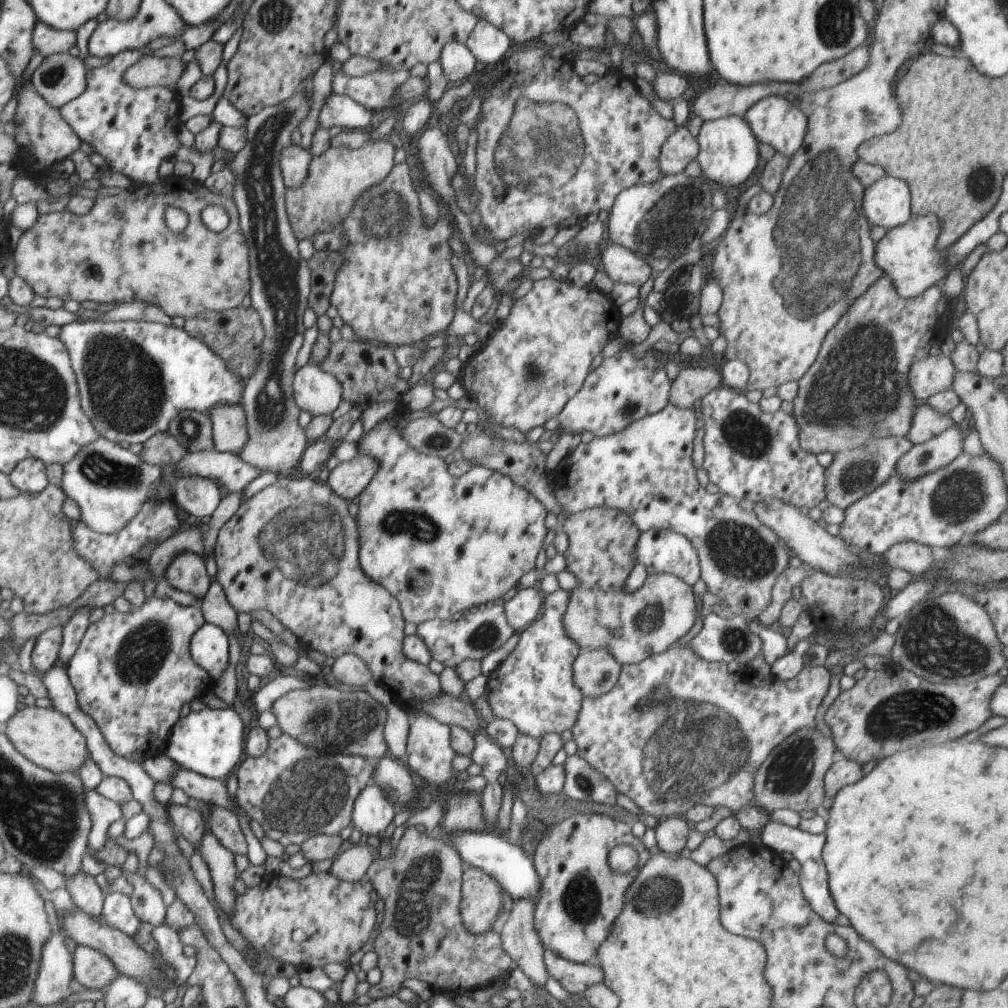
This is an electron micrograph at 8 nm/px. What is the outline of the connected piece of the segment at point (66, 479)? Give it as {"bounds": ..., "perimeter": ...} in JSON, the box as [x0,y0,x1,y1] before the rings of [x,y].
{"bounds":[61,438,162,534],"perimeter":[[[98,438],[93,445],[82,449],[72,462],[63,464],[61,487],[80,508],[80,522],[89,526],[90,530],[98,531],[98,534],[116,534],[118,530],[124,530],[134,520],[134,516],[140,512],[142,504],[151,496],[152,484],[162,475],[162,469],[137,457],[130,449],[124,449],[115,442]]]}

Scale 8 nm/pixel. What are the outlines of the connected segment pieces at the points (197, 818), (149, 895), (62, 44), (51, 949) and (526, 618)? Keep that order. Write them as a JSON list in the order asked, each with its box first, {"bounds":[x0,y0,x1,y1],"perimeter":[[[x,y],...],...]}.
[{"bounds":[166,801,206,848],"perimeter":[[[171,801],[166,805],[166,810],[168,810],[168,816],[172,820],[174,834],[184,836],[196,848],[199,848],[204,830],[206,830],[204,828],[204,818],[202,818],[200,811],[193,810],[187,805],[174,804]]]},{"bounds":[121,869,167,926],"perimeter":[[[123,869],[121,871],[134,887],[130,905],[136,917],[142,923],[150,923],[154,926],[165,925],[167,908],[163,903],[161,892],[147,882],[143,874],[129,873]]]},{"bounds":[33,21,76,57],"perimeter":[[[37,21],[33,30],[33,46],[43,57],[68,53],[74,44],[76,44],[76,31],[54,30],[54,27]]]},{"bounds":[34,930,75,1006],"perimeter":[[[56,930],[54,938],[46,942],[34,1003],[40,1006],[60,1004],[75,990],[73,952]]]},{"bounds":[504,586,544,633],"perimeter":[[[538,586],[519,590],[516,595],[504,602],[504,614],[506,622],[512,626],[515,633],[522,631],[538,618],[542,604],[544,604],[544,592]]]}]

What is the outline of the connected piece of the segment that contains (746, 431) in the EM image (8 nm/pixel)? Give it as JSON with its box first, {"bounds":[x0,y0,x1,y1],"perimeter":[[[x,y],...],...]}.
{"bounds":[701,386,826,509],"perimeter":[[[721,386],[716,388],[716,390],[710,391],[701,402],[702,414],[704,419],[704,462],[703,468],[709,473],[710,482],[714,482],[718,486],[720,493],[726,496],[731,496],[732,498],[740,501],[743,498],[749,499],[757,503],[765,498],[780,498],[782,502],[789,502],[790,506],[796,506],[796,508],[807,508],[811,509],[814,506],[818,506],[822,500],[826,498],[826,469],[820,465],[820,462],[816,459],[815,454],[810,454],[806,450],[802,450],[800,446],[799,438],[799,426],[795,415],[791,415],[782,411],[782,409],[776,412],[762,412],[758,403],[750,402],[746,397],[745,392],[738,391],[737,389],[731,389],[730,387]]]}

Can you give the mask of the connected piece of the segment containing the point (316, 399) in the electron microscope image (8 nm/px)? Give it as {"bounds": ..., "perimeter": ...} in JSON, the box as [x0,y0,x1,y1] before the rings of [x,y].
{"bounds":[292,363,342,418],"perimeter":[[[306,363],[295,372],[292,388],[295,403],[312,418],[331,415],[342,396],[342,385],[329,372],[324,372],[318,363]]]}

